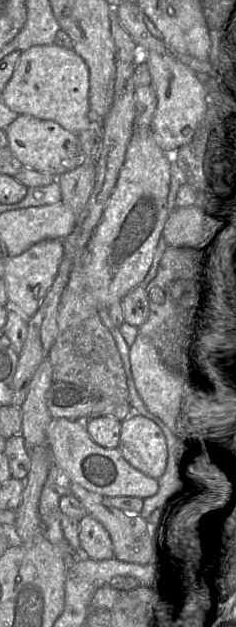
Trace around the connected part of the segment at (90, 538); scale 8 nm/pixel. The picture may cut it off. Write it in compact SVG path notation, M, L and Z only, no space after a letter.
M91 514L79 521L79 540L85 557L103 560L114 557L112 541L108 531Z

